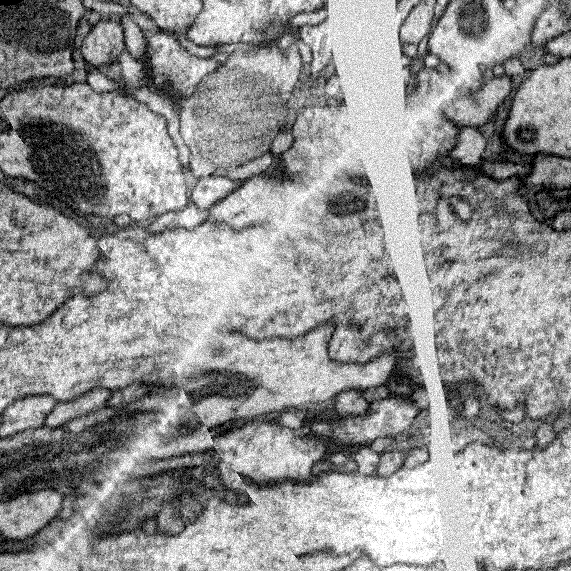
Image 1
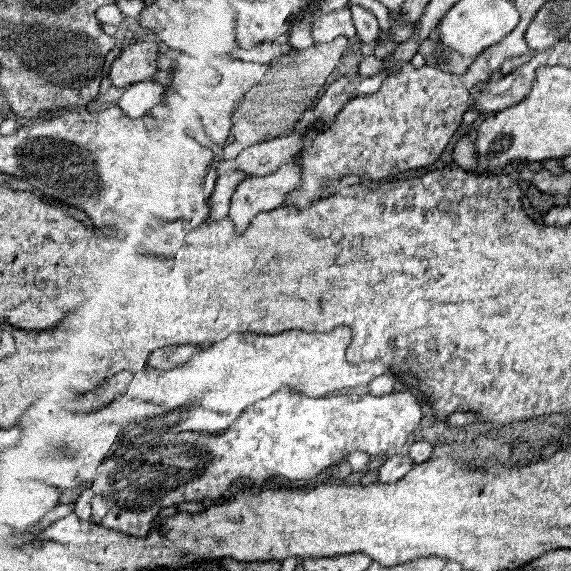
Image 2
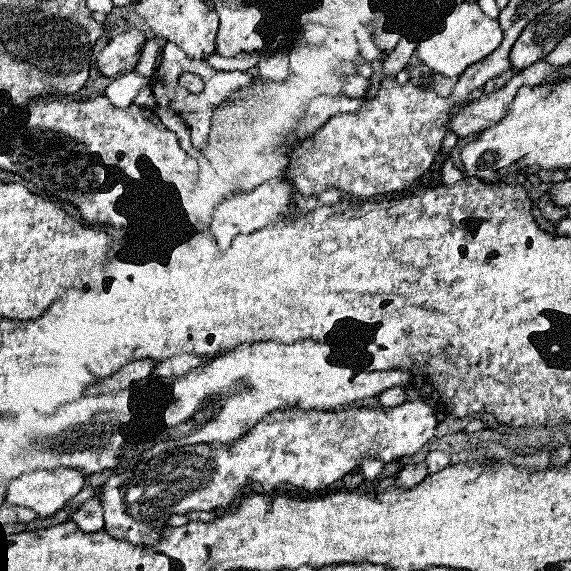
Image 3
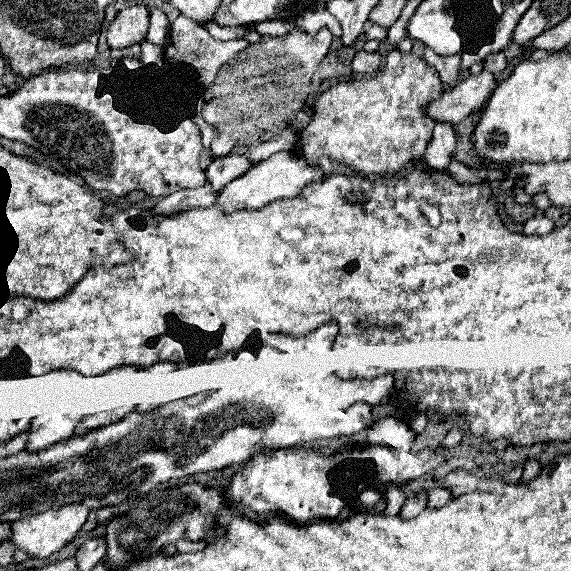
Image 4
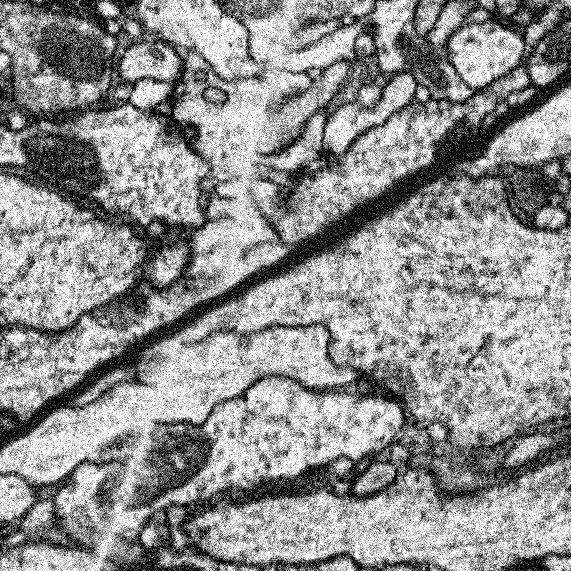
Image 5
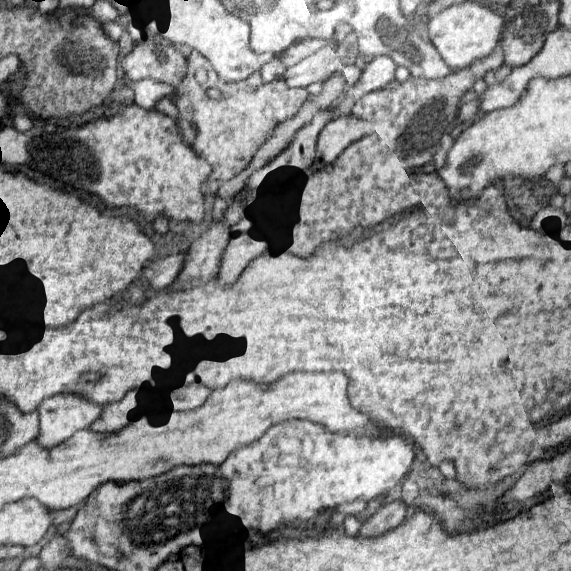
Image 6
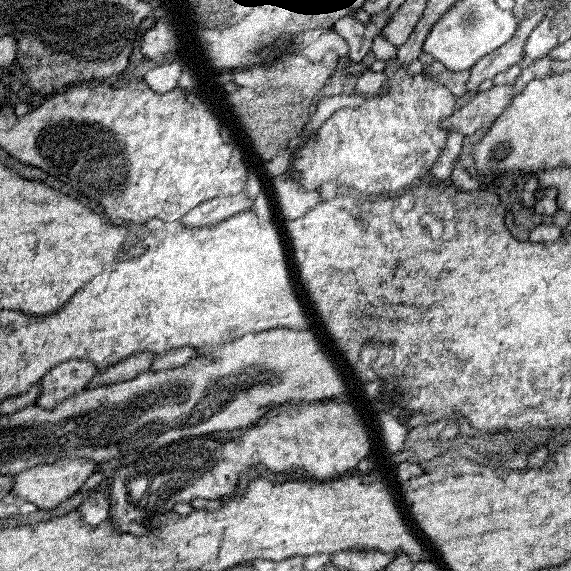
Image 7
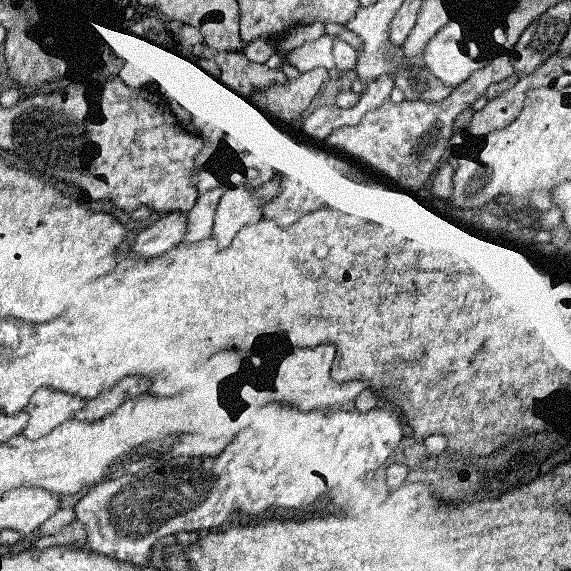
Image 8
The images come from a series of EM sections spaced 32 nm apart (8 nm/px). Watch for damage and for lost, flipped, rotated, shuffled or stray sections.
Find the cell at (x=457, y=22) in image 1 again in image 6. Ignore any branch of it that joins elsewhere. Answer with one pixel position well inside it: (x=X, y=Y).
(x=464, y=33)

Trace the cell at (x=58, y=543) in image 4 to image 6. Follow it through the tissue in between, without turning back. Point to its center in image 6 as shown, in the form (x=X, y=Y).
(x=24, y=523)

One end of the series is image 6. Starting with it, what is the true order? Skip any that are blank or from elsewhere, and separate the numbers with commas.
6, 5, 8, 2, 3, 7, 4, 1

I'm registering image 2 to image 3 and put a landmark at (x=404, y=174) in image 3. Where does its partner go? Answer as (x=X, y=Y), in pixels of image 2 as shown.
(x=422, y=153)

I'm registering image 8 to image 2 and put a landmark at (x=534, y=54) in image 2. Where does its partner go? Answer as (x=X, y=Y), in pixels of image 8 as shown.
(x=522, y=74)

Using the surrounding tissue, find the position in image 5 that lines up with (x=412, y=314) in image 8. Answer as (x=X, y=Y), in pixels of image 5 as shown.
(x=408, y=301)

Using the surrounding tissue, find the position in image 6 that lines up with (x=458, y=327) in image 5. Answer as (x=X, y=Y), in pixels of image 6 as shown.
(x=470, y=360)

